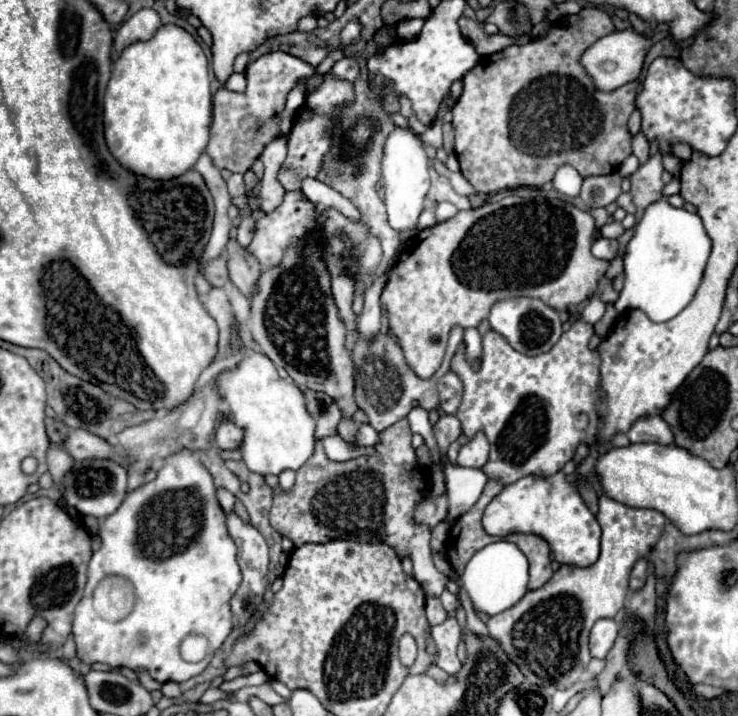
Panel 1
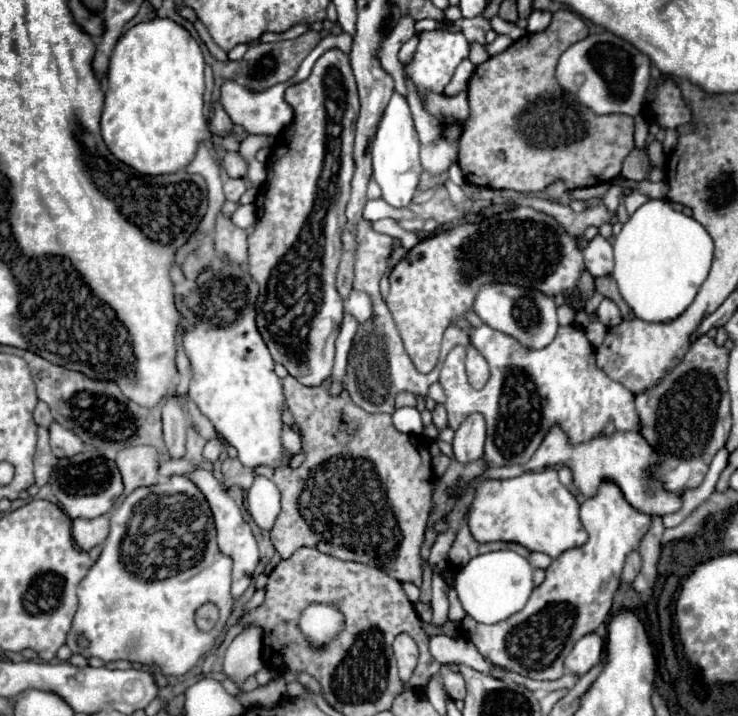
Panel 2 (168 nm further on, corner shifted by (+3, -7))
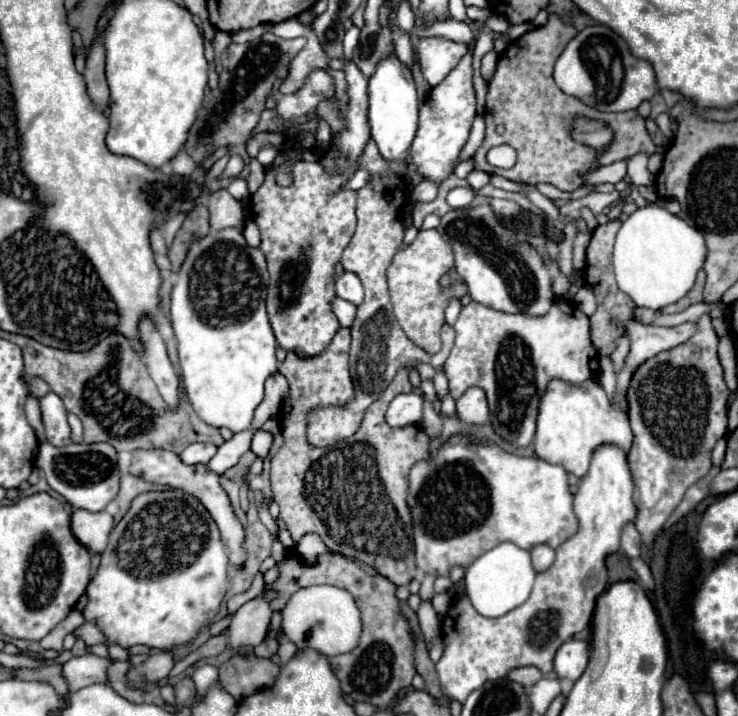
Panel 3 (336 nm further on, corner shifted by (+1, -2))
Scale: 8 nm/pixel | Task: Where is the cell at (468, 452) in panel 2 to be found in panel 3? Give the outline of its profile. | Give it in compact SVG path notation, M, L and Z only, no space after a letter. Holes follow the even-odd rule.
M471 387L457 399L457 415L471 423L471 425L483 425L489 421L489 407L487 397L483 389Z

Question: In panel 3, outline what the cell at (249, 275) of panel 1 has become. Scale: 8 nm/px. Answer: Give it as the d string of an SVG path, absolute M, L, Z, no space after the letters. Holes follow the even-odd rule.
M227 189L209 195L209 223L215 231L243 225L243 207Z

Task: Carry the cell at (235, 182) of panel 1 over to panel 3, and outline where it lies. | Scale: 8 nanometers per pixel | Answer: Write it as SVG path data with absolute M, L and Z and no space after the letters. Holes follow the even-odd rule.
M235 179L235 181L227 187L227 191L229 191L235 199L239 199L239 201L249 195L249 191L247 191L247 181L245 181L245 179Z

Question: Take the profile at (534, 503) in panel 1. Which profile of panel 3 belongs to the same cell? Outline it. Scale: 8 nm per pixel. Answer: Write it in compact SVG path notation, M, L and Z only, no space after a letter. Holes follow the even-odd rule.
M449 437L427 461L417 461L411 467L407 481L407 505L413 519L415 563L419 571L431 573L435 577L449 577L449 569L453 569L455 565L471 565L475 557L483 555L503 541L511 541L527 551L535 545L549 545L555 549L577 531L573 495L569 491L567 471L563 467L537 457L507 453L499 445L489 443L481 437Z

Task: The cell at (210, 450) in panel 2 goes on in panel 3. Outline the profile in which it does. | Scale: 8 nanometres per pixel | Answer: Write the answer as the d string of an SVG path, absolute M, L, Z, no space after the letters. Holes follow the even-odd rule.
M193 443L193 445L185 447L185 451L181 451L179 457L187 465L197 465L197 463L207 463L215 453L217 453L217 447L215 445Z

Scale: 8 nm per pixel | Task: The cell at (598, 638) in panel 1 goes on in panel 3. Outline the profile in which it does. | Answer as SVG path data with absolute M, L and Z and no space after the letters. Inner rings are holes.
M569 639L557 649L553 659L553 671L557 679L577 681L583 675L587 661L589 661L589 643Z

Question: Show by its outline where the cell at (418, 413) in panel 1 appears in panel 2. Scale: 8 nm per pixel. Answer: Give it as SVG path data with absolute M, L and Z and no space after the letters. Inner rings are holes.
M399 408L393 412L393 424L397 426L399 432L405 434L421 434L423 424L419 418L419 412L415 408Z

